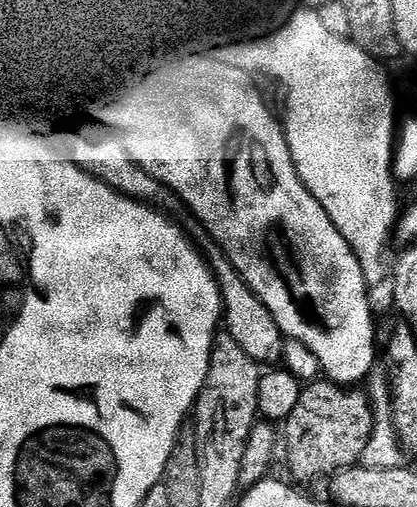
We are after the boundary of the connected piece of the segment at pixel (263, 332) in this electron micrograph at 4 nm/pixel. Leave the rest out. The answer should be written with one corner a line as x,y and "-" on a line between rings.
208,243
208,246
203,246
202,252
220,288
222,321
226,332
234,339
234,343
238,343
238,347
242,347
242,351
246,351
246,355
250,355
250,359
254,359
261,366
268,367
271,361
279,362
284,355
286,338
278,323
274,323
274,315
270,315
266,303
262,303
258,295
254,295
252,288
232,266
232,260
224,256
224,251
219,245

